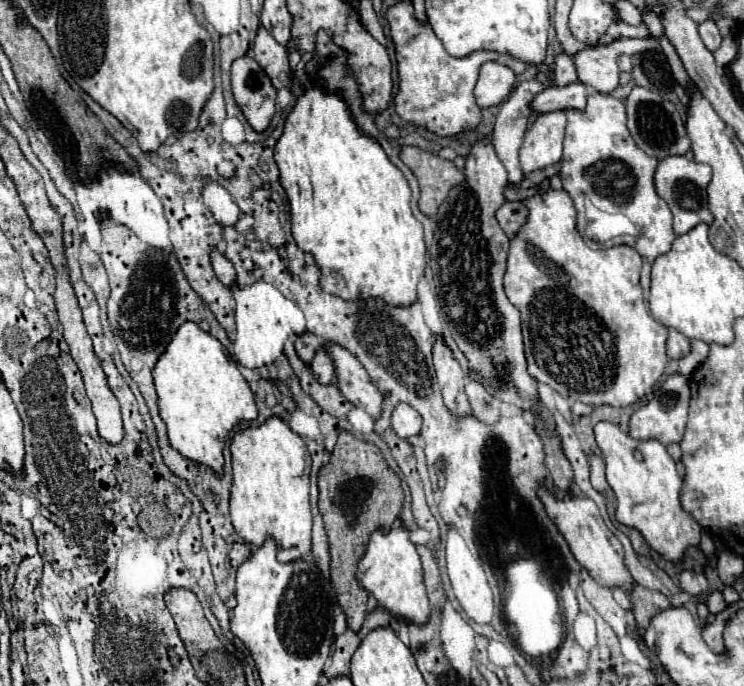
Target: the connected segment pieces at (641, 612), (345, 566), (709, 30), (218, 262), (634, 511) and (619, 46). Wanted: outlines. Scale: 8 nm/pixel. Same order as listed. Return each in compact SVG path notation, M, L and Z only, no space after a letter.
M638 584L634 586L630 600L634 604L636 622L642 628L646 628L656 614L660 614L662 610L666 610L670 606L670 600L662 592L650 590L650 588L644 588L644 586L638 586Z
M340 432L338 442L332 450L330 462L320 468L320 514L324 518L324 528L330 542L332 556L332 582L336 588L336 598L346 614L348 628L360 630L366 618L368 592L358 582L358 562L360 556L356 548L364 550L370 534L376 528L392 528L404 502L404 490L400 478L386 464L382 452L372 442L356 438L352 432Z
M704 20L702 24L698 24L698 32L700 32L700 38L702 38L702 42L706 44L708 50L714 52L720 46L722 36L720 36L714 20Z
M216 248L212 250L212 266L214 266L214 272L216 272L218 280L220 280L224 286L232 288L232 286L236 284L236 270L234 270L232 262L226 260Z
M606 420L594 426L594 436L606 460L608 484L618 500L616 520L636 528L646 538L650 548L654 548L664 558L674 562L682 560L688 546L700 544L702 528L694 516L682 508L682 478L678 476L676 462L666 452L666 446L654 438L636 440L628 432L620 430L620 426Z
M653 36L649 38L624 38L612 44L602 46L586 46L584 50L576 52L574 64L578 72L578 80L594 88L596 92L608 94L618 86L618 74L610 74L618 70L618 56L620 54L636 54L660 48L660 41Z

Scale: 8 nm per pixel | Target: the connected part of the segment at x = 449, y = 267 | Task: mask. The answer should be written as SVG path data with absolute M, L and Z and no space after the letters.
M490 140L476 142L472 146L470 156L466 158L464 166L466 182L452 188L448 198L438 210L438 230L434 232L434 240L428 248L430 252L430 268L434 272L436 290L442 302L444 318L458 348L466 354L470 362L470 378L478 380L492 396L502 402L516 404L518 408L530 412L532 406L540 400L538 396L538 382L526 370L526 356L524 356L524 342L522 342L522 328L520 328L520 312L518 308L506 298L504 294L504 272L506 272L506 258L510 248L510 238L498 226L496 210L506 202L504 190L508 186L508 172L500 158L496 156Z

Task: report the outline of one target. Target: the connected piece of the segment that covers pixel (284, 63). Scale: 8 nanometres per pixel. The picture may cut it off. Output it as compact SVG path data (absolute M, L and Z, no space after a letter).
M258 28L258 34L252 44L254 60L268 72L268 78L276 88L284 88L290 84L290 64L288 50L280 46L266 28Z

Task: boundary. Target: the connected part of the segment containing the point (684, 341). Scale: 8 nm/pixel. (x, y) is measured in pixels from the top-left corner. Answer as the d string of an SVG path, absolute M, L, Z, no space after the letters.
M670 330L670 338L668 338L668 358L680 360L688 352L690 352L690 338L686 338L684 334L680 334L678 330Z

